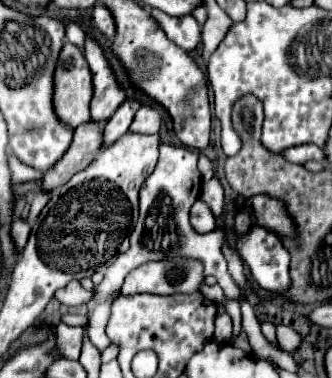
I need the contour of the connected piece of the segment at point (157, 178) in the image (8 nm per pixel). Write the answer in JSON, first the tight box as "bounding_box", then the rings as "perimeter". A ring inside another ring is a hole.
{"bounding_box":[87,145,241,351],"perimeter":[[[159,145],[159,161],[151,173],[151,177],[145,179],[145,185],[139,193],[139,219],[129,235],[129,249],[117,257],[113,265],[107,267],[105,279],[95,287],[93,301],[87,303],[89,307],[89,339],[91,343],[103,351],[109,347],[109,339],[105,335],[105,321],[109,319],[109,305],[121,295],[123,279],[129,271],[137,269],[137,265],[143,265],[145,261],[161,261],[165,257],[197,257],[205,265],[205,275],[213,275],[217,283],[221,285],[225,299],[239,299],[241,291],[233,277],[227,273],[227,261],[221,253],[221,243],[225,241],[223,233],[205,233],[199,235],[189,225],[189,209],[199,197],[201,189],[201,173],[197,169],[199,151],[179,145]]]}

